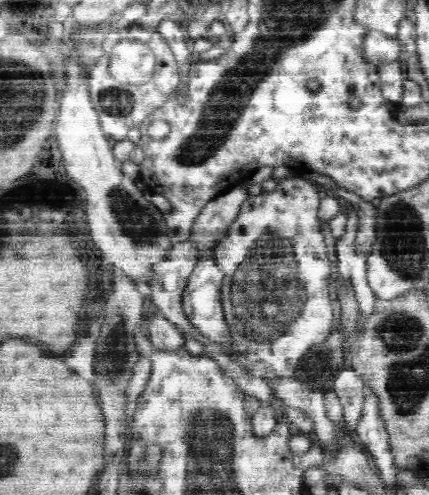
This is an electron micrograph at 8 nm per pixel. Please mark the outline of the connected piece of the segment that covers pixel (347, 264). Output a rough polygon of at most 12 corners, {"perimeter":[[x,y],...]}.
{"perimeter":[[357,215],[336,240],[338,271],[351,281],[360,318],[377,298],[367,279],[367,254],[359,252]]}

